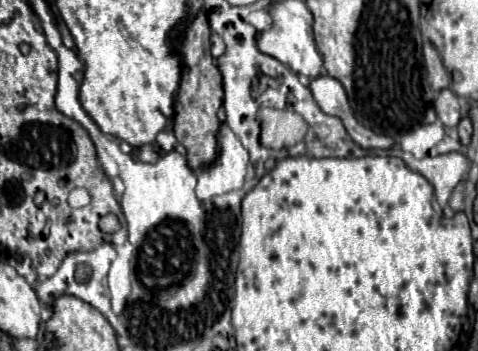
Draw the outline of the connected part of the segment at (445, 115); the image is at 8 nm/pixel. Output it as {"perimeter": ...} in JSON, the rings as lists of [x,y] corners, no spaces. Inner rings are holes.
{"perimeter":[[[450,88],[438,92],[434,108],[436,108],[436,114],[438,114],[440,122],[446,124],[446,126],[456,126],[460,122],[460,118],[462,118],[460,100],[458,100],[458,96]]]}

